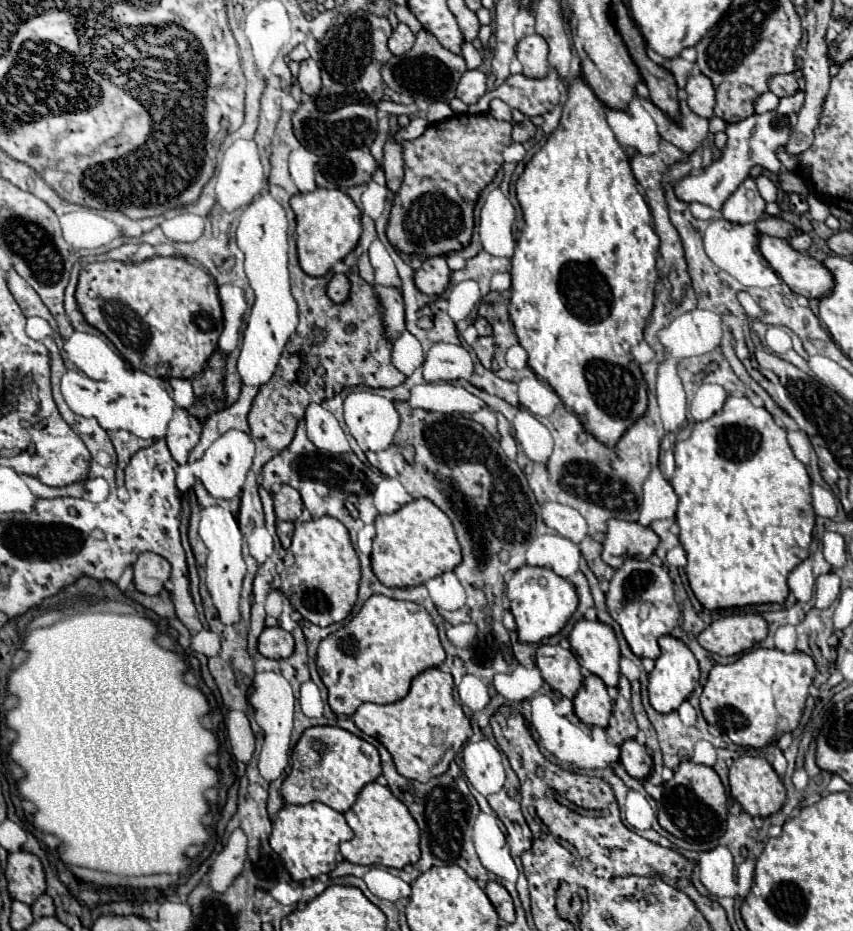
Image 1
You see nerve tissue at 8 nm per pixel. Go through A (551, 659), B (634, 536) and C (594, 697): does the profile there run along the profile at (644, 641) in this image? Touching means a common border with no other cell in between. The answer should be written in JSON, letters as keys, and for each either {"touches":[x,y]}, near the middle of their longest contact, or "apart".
{"A":"apart","B":{"touches":[637,558]},"C":"apart"}

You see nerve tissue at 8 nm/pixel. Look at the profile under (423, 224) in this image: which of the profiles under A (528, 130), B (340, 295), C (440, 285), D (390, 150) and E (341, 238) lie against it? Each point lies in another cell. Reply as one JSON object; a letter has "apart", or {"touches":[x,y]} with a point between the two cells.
{"A":{"touches":[511,132]},"B":"apart","C":{"touches":[432,255]},"D":{"touches":[403,169]},"E":"apart"}

